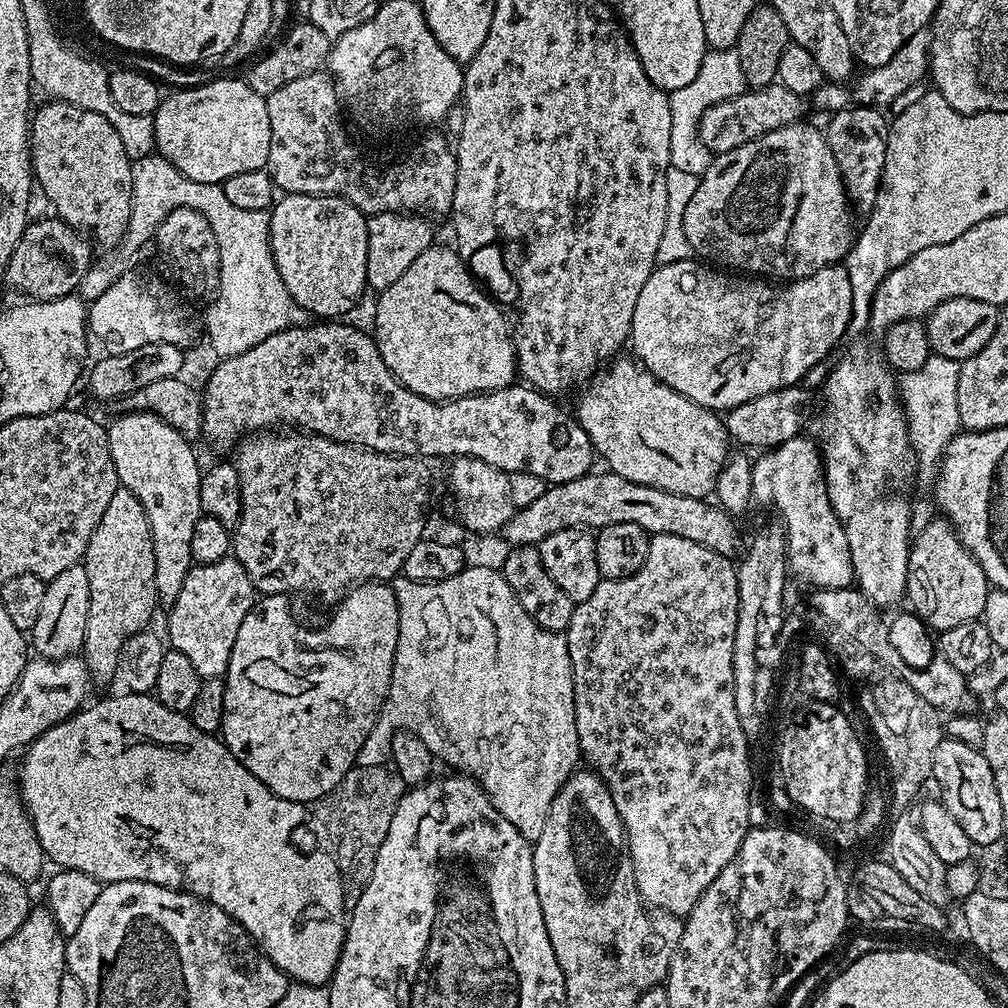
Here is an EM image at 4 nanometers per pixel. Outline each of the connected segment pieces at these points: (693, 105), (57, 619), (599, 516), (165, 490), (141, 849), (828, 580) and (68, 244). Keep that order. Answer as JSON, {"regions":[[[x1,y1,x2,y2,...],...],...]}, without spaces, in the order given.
{"regions":[[[735,47,713,48,705,51,702,66,698,66,698,74,690,86,682,86,670,93,670,165,695,176,704,176,711,166,714,154,702,142,700,123,702,114,710,110,718,102,726,102,746,90,742,62]],[[83,563,62,570,53,580,46,583,46,594,38,622,34,622,30,633,30,644,36,647,35,655,46,660,61,660,77,655,84,647,86,618,90,614,90,578,86,578]],[[596,470,582,478,574,478,574,482,553,484,546,490,546,494,542,494,535,502,530,502,530,506,515,509,502,529,506,542,513,546,539,546,558,530,582,527,599,530,614,526,614,522,634,522,634,526,642,526,642,530,652,536,674,534,678,538,690,538,690,542,698,542,729,558,741,555,740,528,736,525,739,523,732,513,711,503,708,505,709,501,704,498,670,494,661,488,630,482,617,472,603,471]],[[125,411,125,416,117,418,113,424,107,425,110,458,114,458,114,470,120,479,120,487,130,490,138,502,142,502,142,510,146,510,146,518,150,522,150,534,154,542,154,586,156,598,161,605,170,606,178,598,182,590,182,582,186,582,186,574,194,567,190,554,190,541,194,535,194,525,202,515,200,510,200,478,202,464,196,461,193,445,174,426,170,426,153,412]],[[125,691,123,695,112,696,109,700,100,700,97,704,89,703,81,707,69,720,46,730,37,740,27,745,25,752,28,753,25,754,24,765,20,768,18,787,45,857,51,863,53,860,60,868,82,870,82,874,90,874,95,880,99,880,101,885,123,880,141,880,163,888,175,888,177,892,190,892,201,900,209,900,214,906,234,917,256,941,260,951,271,958,283,970,285,976,302,984,327,985,332,979,344,945,344,880,340,877,340,868,331,851,304,853,292,845,292,835,304,820,305,805,297,800,282,798,274,794,270,786,258,782,258,778,254,778,254,774,250,774,250,770,246,770,246,766,242,766,242,762,238,762,238,758,230,754,219,735,198,730,198,726,194,726,185,713,162,706,162,702,152,694]],[[801,434,790,438,790,442,782,442,776,448,770,448,759,453,760,457,752,460,752,473,754,486,752,499,757,505,773,504,779,523,786,533,786,563,791,575,806,583,812,584,813,589,818,588,851,588,856,575,854,562,850,562,850,542,846,542,846,530,834,510,828,497,828,487,824,477,824,457,815,439]],[[33,219,29,223,22,238,18,238,18,246,14,246,14,254,10,254,8,269,2,274,2,280,12,288,21,288,28,298,53,300,73,295,94,263,93,245,63,220,51,219]]]}

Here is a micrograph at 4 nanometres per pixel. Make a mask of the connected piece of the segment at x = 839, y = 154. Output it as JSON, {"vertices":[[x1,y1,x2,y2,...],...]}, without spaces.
{"vertices":[[849,106,831,113,827,118,828,128,826,135,828,145,834,154,834,162,838,162,840,177,844,183,844,192,848,195,848,203,857,213,867,214,876,205,876,195,880,189,880,180,884,176,884,163,886,162,886,116,876,106]]}

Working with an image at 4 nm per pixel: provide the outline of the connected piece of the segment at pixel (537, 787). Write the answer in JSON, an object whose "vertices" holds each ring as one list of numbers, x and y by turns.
{"vertices":[[466,566,458,574,454,574,454,578,429,584,419,584,401,574,391,581,391,585,398,602,398,650,394,654,394,670,384,711,376,719,374,730,370,730,366,742,362,742,362,750,358,750,355,766,387,765,392,758,392,739,396,733,401,731,418,734,418,738,426,742,433,757,440,759,441,756,446,763,461,768,464,771,461,773,477,780,484,787,484,792,498,810,498,814,502,814,530,842,536,841,538,834,542,834,542,826,546,826,546,818,550,815,550,806,558,790,567,782,569,776,577,771,579,764,576,763,581,763,582,760,578,730,574,722,574,678,567,639,561,633,538,626,538,622,534,622,534,618,530,618,530,614,522,610,522,602,518,602,514,590,510,590,503,571]]}

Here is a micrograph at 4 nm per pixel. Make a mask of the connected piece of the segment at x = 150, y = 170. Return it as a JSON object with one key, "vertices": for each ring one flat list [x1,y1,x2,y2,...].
{"vertices":[[151,154,149,156,143,157,138,161,135,161,132,166,132,209,130,210,130,222,126,226,126,234,124,235,123,241,122,241,122,248,125,248,128,252,136,252,139,250,140,247,143,246,144,243,151,241,153,237,156,235,156,231,158,230,158,226,169,216,170,213,173,212,176,208,189,208,190,210,198,210,198,214,202,214,202,218,206,218,206,222,210,222,210,230,214,230,214,238,218,238,218,258,220,259,220,283,214,293,214,299,216,301,213,302,212,305,208,308,208,317,205,315,202,320,202,328,203,331,206,333,206,340,208,336,208,344,210,347,213,348,214,351,217,352,217,357,223,358,225,356,233,356,234,354,242,354,246,350,250,350,250,346,258,346,258,342,263,342,265,338,270,338,270,334,278,334,282,330,286,330,287,328,299,328,302,324,309,323,310,320,310,313,306,311,302,306,298,306,298,302,294,302,294,298,290,298,290,290,286,290,286,282,282,282,282,274,278,274,278,266,274,262,274,254,272,253,272,247,270,246,270,215,268,212,263,212,262,210,241,210,238,206,234,206,230,203,229,199,226,198,226,194,224,193,223,187,221,187,220,184,207,184,206,182,196,182,191,178,186,177,184,174,182,174,181,170,178,170,175,168,174,165,172,165,166,157,161,156,159,154]]}

